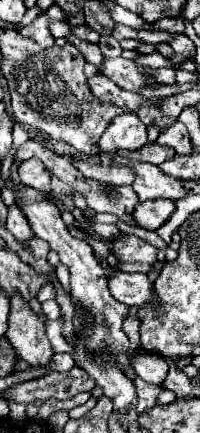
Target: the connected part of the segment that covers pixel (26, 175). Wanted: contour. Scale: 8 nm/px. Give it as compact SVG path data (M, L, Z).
M28 159L28 161L22 161L20 167L18 167L18 175L20 175L20 181L26 185L26 187L32 187L32 189L38 189L42 193L50 193L50 173L48 169L44 167L42 161L36 161L36 159Z

